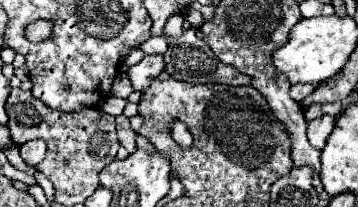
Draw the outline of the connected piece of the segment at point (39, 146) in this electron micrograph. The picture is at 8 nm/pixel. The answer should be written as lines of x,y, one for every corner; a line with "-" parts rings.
30,140
20,146
20,154
28,166
38,166
46,156
46,144
42,140

